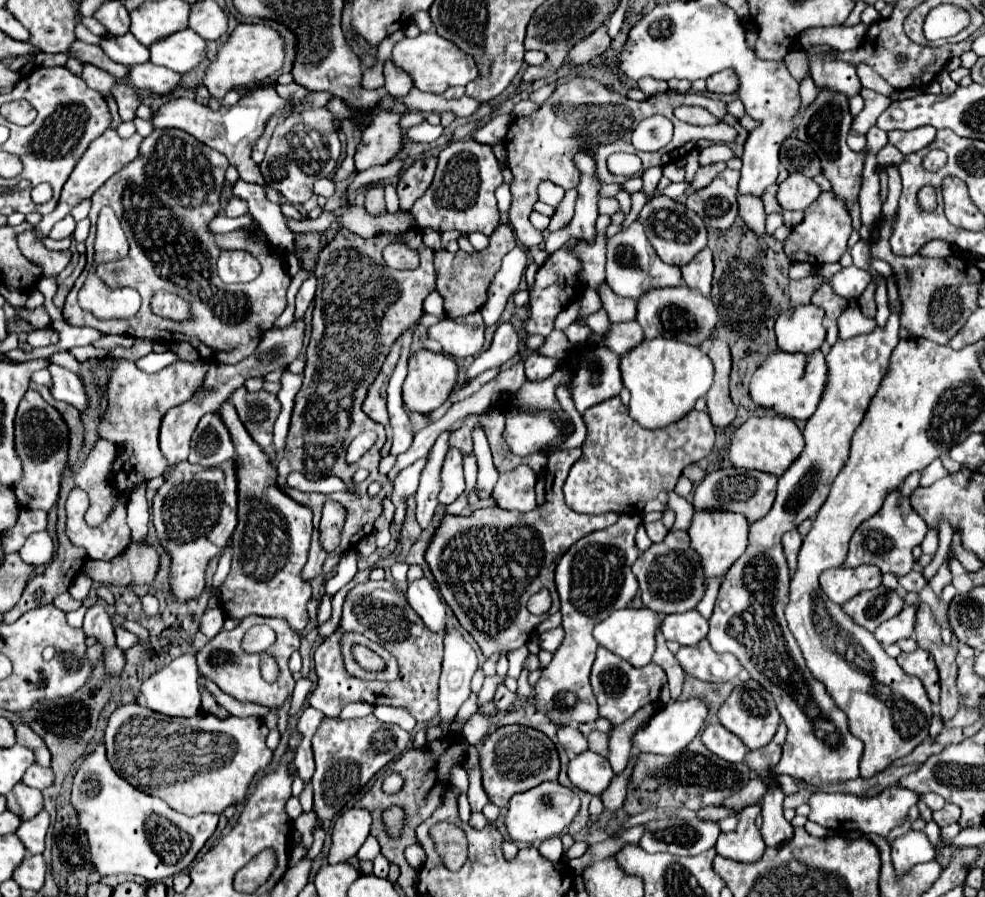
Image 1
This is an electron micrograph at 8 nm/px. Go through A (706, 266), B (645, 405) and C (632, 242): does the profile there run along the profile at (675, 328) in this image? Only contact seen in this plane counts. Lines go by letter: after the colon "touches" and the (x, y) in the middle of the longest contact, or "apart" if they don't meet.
A: touches (695, 289)
B: touches (674, 339)
C: touches (657, 288)

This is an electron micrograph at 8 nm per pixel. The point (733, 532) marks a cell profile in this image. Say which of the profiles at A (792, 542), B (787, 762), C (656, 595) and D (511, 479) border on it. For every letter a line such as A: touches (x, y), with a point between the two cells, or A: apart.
A: apart
B: touches (741, 554)
C: touches (698, 557)
D: apart

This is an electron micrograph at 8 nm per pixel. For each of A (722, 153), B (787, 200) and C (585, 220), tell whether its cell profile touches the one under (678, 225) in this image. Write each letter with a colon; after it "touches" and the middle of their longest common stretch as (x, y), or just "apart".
A: apart
B: apart
C: apart

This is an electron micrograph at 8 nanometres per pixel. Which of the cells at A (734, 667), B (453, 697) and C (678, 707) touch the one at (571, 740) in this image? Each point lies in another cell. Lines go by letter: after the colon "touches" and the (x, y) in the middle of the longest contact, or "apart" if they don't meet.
A: apart
B: apart
C: apart

